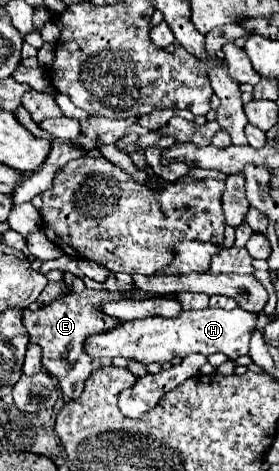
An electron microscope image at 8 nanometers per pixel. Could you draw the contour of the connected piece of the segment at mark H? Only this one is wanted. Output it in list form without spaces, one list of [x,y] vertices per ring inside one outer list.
[[[243,308],[235,310],[183,310],[175,318],[161,318],[161,316],[151,316],[143,320],[131,320],[131,322],[121,322],[119,326],[93,334],[85,340],[83,348],[91,358],[115,358],[123,356],[125,360],[139,360],[141,364],[151,364],[151,362],[171,362],[171,358],[185,358],[187,354],[203,354],[211,356],[215,352],[225,354],[227,358],[235,360],[243,354],[249,352],[249,338],[251,338],[251,328],[255,328],[257,316],[253,312],[243,312]]]

